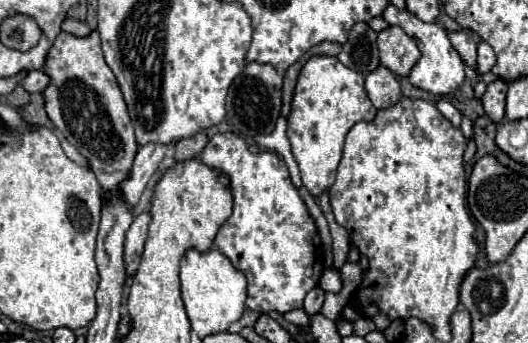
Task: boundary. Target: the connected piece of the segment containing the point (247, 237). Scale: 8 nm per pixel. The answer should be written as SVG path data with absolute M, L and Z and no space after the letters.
M235 133L211 137L199 159L231 177L233 213L219 229L213 245L245 273L245 305L257 313L277 311L281 315L301 309L305 295L319 285L325 259L317 227L291 183L285 161L271 151L253 155Z

